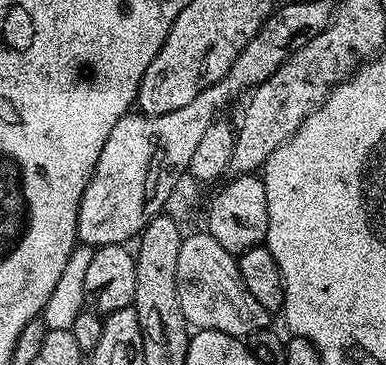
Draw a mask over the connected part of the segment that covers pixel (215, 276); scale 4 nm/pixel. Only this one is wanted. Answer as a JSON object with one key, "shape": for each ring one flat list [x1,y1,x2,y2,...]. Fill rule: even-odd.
{"shape":[[184,248,176,259,176,292,187,324,195,331,215,330,243,340,252,332,267,329,271,325,271,311,266,310,264,304,259,304,248,288,244,288,237,257,227,250,209,249]]}

